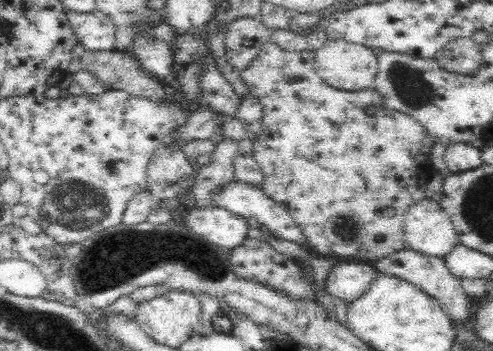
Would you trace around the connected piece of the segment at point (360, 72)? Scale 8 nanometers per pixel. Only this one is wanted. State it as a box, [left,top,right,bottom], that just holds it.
[314,40,378,91]

